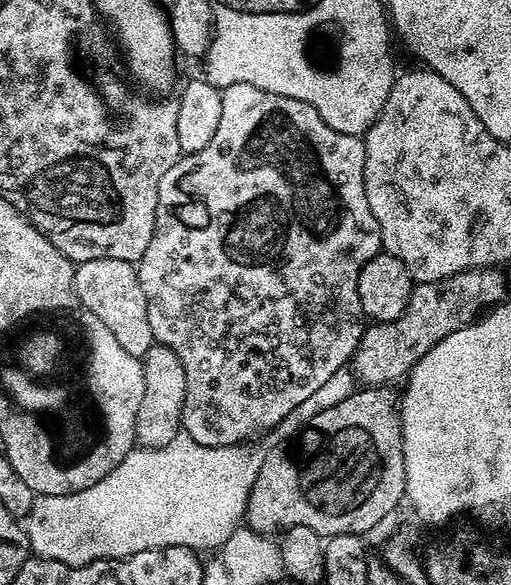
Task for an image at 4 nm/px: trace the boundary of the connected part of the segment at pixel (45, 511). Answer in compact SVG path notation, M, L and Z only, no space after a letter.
M346 366L339 368L317 392L311 393L302 404L291 409L287 416L264 436L265 444L205 446L180 429L162 448L134 446L132 451L125 454L123 461L119 461L119 465L115 465L115 469L111 469L111 473L107 473L103 481L95 481L91 489L79 489L79 493L66 495L36 496L27 516L29 550L38 559L63 561L63 565L72 567L82 567L100 559L127 559L135 553L161 547L187 547L196 551L220 550L244 522L250 489L254 487L259 469L266 461L269 447L293 436L316 414L339 405L339 402L346 400L356 389L356 374Z

